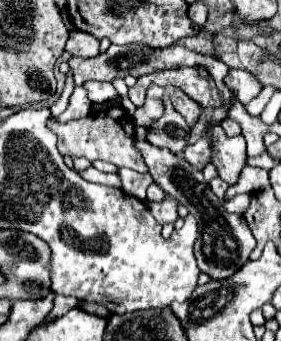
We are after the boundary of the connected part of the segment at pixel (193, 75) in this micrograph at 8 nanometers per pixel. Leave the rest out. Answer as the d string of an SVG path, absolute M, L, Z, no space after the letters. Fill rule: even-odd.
M178 68L178 70L166 70L166 72L154 72L154 74L140 76L138 84L130 88L130 94L128 94L130 100L136 106L142 106L145 102L146 90L152 84L176 86L204 108L222 106L222 96L218 94L218 88L214 80L208 76L206 68Z

